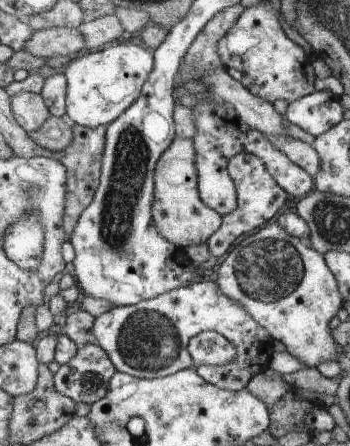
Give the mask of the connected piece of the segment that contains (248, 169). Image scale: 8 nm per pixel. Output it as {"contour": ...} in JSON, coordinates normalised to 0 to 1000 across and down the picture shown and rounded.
{"contour":[[[680,343],[651,368],[654,390],[677,424],[680,462],[663,478],[640,484],[631,511],[597,534],[591,549],[611,574],[634,574],[651,565],[651,556],[669,547],[669,538],[691,525],[709,525],[731,511],[760,509],[760,502],[794,480],[794,471],[823,448],[823,435],[789,406],[771,381],[757,372],[754,359],[720,343]]]}

